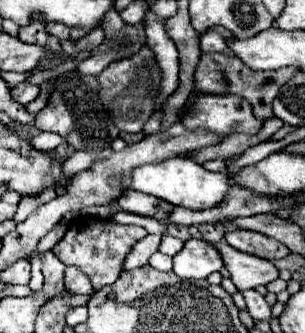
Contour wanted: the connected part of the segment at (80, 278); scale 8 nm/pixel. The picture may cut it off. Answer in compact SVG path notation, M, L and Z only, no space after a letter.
M76 266L66 268L64 286L66 286L68 292L74 292L74 294L86 294L86 296L94 294L94 288L92 288L88 276L84 272L80 272Z

